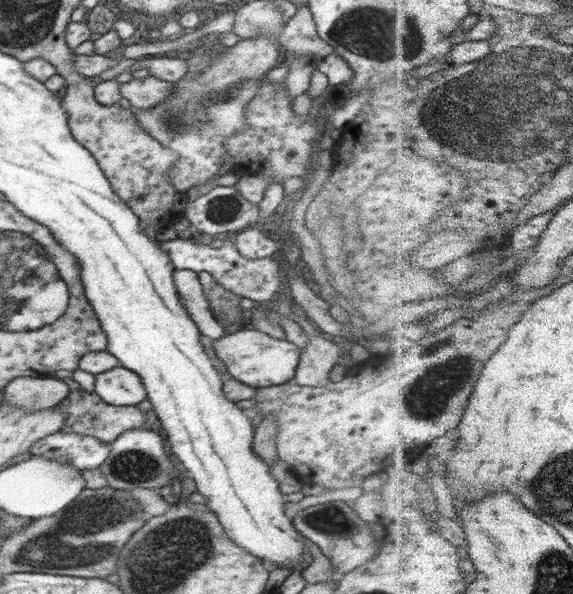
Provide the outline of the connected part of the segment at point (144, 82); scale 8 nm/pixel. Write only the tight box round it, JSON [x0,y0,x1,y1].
[119,76,175,110]

